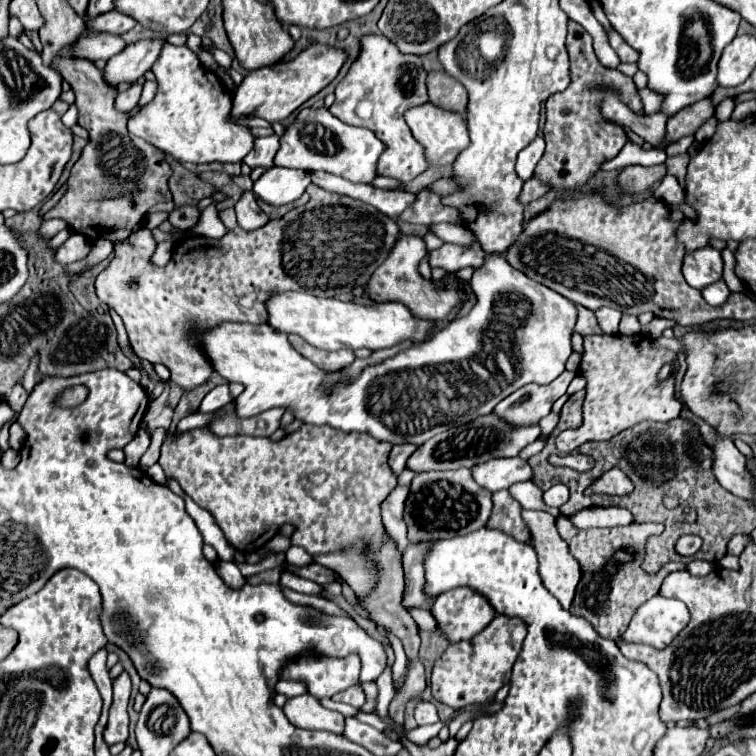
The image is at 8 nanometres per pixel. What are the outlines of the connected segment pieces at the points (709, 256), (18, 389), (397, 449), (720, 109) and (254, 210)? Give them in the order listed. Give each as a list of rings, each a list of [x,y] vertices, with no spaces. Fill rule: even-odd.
[[[713,246],[695,250],[685,256],[683,276],[687,284],[697,290],[719,280],[721,272],[723,272],[723,260],[721,260],[721,254]]]
[[[19,382],[19,384],[13,386],[13,390],[11,390],[11,394],[9,394],[9,404],[11,404],[17,412],[21,412],[21,406],[25,404],[25,400],[27,400],[27,390],[23,388],[23,382]]]
[[[401,444],[401,446],[393,446],[391,454],[389,454],[389,466],[395,474],[401,474],[403,468],[405,468],[405,462],[407,458],[415,452],[415,446],[413,444]]]
[[[725,98],[723,102],[717,104],[717,108],[715,108],[715,116],[723,122],[723,120],[727,120],[727,118],[731,116],[733,108],[735,108],[735,100],[733,100],[733,98]]]
[[[243,192],[243,196],[235,204],[235,214],[237,214],[237,224],[243,230],[257,230],[269,222],[267,214],[263,214],[261,208],[257,206],[253,192]]]

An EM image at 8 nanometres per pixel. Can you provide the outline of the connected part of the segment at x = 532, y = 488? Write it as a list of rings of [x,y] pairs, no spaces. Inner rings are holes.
[[[531,480],[521,482],[521,486],[511,486],[509,492],[511,492],[511,496],[521,504],[521,508],[545,510],[545,512],[549,512],[549,514],[553,514],[553,516],[559,516],[559,510],[557,510],[557,508],[547,508],[547,506],[545,506],[545,502],[543,502],[543,498],[541,498],[543,492],[541,492]]]

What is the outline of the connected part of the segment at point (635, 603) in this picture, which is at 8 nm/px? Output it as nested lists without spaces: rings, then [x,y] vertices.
[[[559,516],[557,530],[559,536],[563,536],[563,540],[569,544],[571,554],[575,554],[575,560],[581,564],[583,570],[583,580],[577,586],[577,596],[573,598],[571,614],[583,616],[603,638],[611,640],[619,638],[619,634],[627,630],[627,624],[635,614],[635,610],[647,598],[653,598],[659,592],[665,576],[675,570],[685,570],[683,562],[669,562],[657,574],[645,574],[641,570],[645,540],[647,536],[657,532],[651,524],[577,530],[567,516]]]

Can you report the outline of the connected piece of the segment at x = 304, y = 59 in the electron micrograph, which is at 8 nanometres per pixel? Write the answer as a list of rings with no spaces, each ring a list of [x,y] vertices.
[[[313,44],[305,48],[295,60],[279,62],[275,66],[265,66],[251,70],[233,94],[233,118],[259,116],[267,122],[283,122],[291,112],[295,112],[303,102],[319,94],[327,84],[331,84],[345,62],[345,52],[335,46]]]

